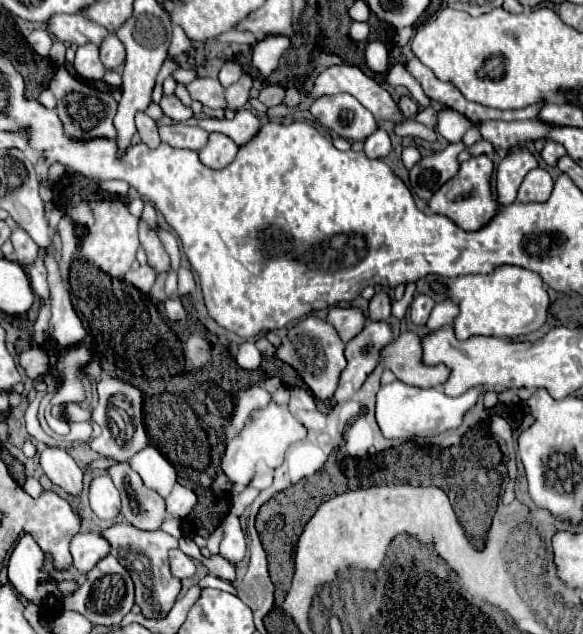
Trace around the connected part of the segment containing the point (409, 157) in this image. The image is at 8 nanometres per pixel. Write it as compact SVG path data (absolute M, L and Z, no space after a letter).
M405 147L405 149L403 149L403 165L407 167L407 171L411 171L413 165L415 165L419 159L421 159L421 155L419 155L417 147Z

